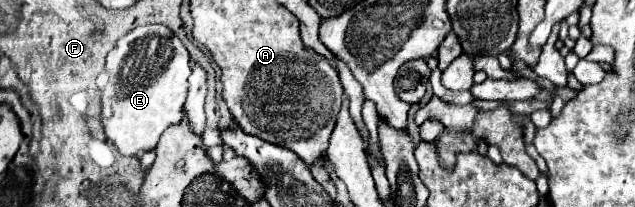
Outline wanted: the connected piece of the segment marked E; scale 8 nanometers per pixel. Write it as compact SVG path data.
M143 25L117 41L107 55L105 71L109 83L101 93L103 127L121 155L135 155L155 149L161 133L181 121L185 93L189 89L189 51L165 25Z

